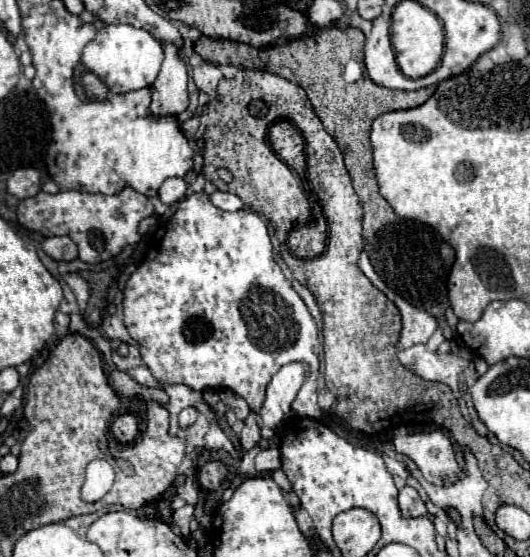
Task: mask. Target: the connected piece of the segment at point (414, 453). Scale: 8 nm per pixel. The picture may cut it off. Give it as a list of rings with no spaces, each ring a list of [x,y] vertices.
[[[398,427],[394,429],[394,447],[396,451],[408,455],[422,475],[434,485],[452,485],[464,475],[454,459],[452,441],[442,431],[410,435],[404,427]]]

